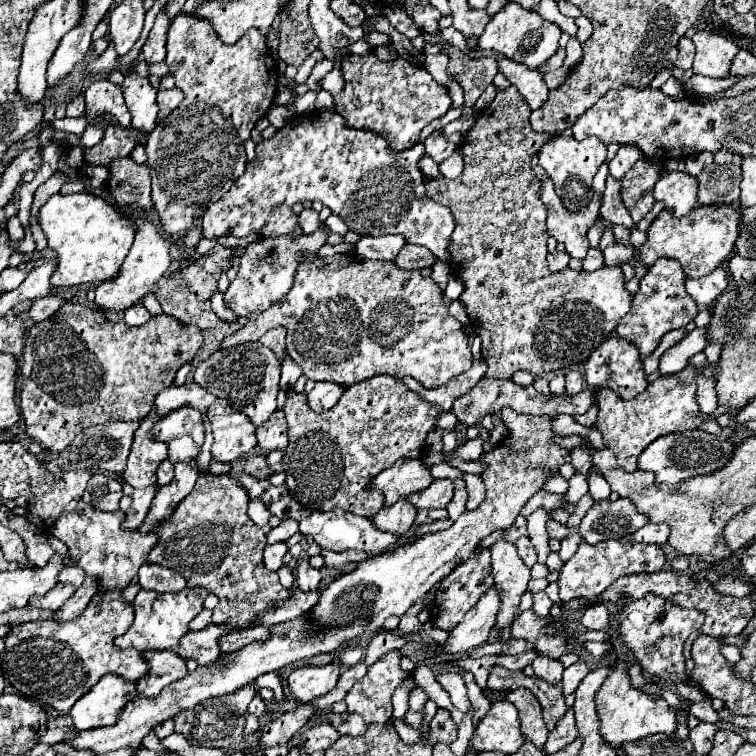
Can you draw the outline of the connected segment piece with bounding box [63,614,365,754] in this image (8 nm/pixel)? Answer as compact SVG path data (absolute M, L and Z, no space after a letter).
M303 614L301 618L295 618L295 620L273 626L271 628L273 634L271 634L271 638L267 642L253 642L253 644L249 644L249 646L245 646L241 650L221 654L209 666L197 666L185 678L165 686L165 690L161 690L161 694L157 698L145 698L145 696L139 694L137 698L133 698L133 700L129 700L125 704L125 710L121 710L121 714L117 718L117 724L113 724L109 728L83 730L83 732L75 732L75 730L67 728L63 742L69 744L75 750L89 750L93 754L105 754L105 752L119 750L119 748L125 748L125 746L131 746L131 748L137 750L141 746L141 742L143 742L143 736L147 736L153 730L155 724L175 718L181 710L193 710L193 706L199 706L201 702L205 702L209 698L221 698L225 694L233 694L239 688L251 684L257 676L265 674L265 672L279 670L279 668L283 668L287 664L293 664L293 662L297 662L301 658L319 654L319 652L333 652L343 642L347 642L347 640L355 638L357 634L361 634L363 628L365 628L365 620L359 620L359 622L353 622L353 624L345 626L345 628L335 628L335 630L329 630L325 634L313 634L313 638L311 638L311 634L305 634L305 632L311 632L305 616L307 614Z

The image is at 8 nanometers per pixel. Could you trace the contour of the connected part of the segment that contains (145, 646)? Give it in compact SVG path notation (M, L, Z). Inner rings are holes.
M185 588L175 594L161 594L153 590L139 590L135 596L135 620L133 626L115 640L119 648L135 648L139 652L147 650L169 650L177 654L179 640L189 632L189 622L203 610L203 600L209 592L203 588Z

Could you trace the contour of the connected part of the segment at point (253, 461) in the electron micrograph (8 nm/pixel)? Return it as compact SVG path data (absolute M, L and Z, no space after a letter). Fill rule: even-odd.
M251 456L247 460L247 466L245 466L245 472L255 476L255 478L269 478L273 472L267 468L267 462L265 462L265 456Z

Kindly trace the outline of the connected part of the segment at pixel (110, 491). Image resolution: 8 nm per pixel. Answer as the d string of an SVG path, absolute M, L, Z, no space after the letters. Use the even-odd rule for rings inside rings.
M93 474L87 482L83 500L99 510L119 510L121 496L123 496L123 490L121 490L121 482L117 478Z

